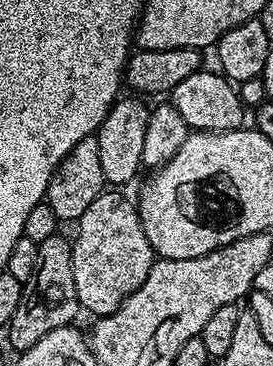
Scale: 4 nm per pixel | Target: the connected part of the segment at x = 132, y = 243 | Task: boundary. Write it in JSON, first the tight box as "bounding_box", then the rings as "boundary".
{"bounding_box":[73,188,155,316],"boundary":[[[109,188],[98,198],[91,200],[91,208],[75,223],[77,238],[73,243],[73,267],[75,268],[75,292],[81,301],[82,311],[90,310],[93,316],[115,312],[147,280],[155,255],[143,232],[141,217],[134,199],[124,198],[124,193]]]}

